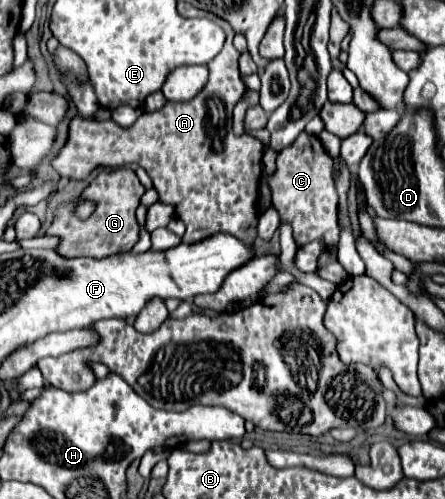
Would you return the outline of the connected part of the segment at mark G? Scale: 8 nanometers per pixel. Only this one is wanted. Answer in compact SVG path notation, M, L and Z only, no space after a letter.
M112 169L102 171L82 193L84 199L96 203L96 211L88 219L78 219L72 215L72 203L60 207L52 227L46 229L48 235L58 235L62 239L58 253L64 257L108 257L114 253L124 253L134 247L138 241L138 223L136 207L144 195L144 187L132 169Z

